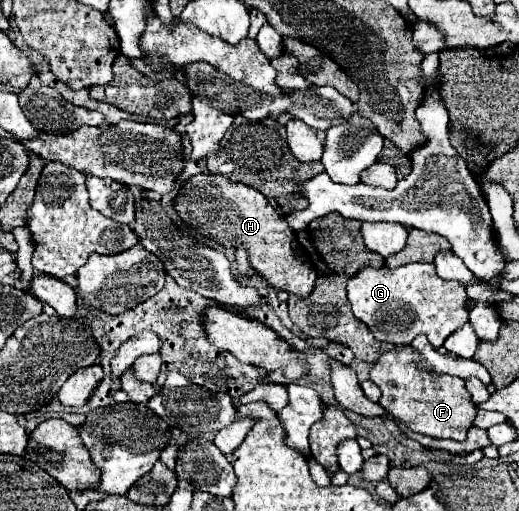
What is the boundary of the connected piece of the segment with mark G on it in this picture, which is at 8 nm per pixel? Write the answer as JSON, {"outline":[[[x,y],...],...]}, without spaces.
{"outline":[[[408,263],[398,269],[360,269],[356,275],[348,279],[348,301],[352,303],[352,311],[356,319],[366,323],[378,341],[388,341],[392,345],[410,345],[414,337],[426,335],[434,349],[442,347],[448,335],[460,329],[468,321],[468,295],[466,289],[458,281],[446,281],[436,275],[434,263]]]}

